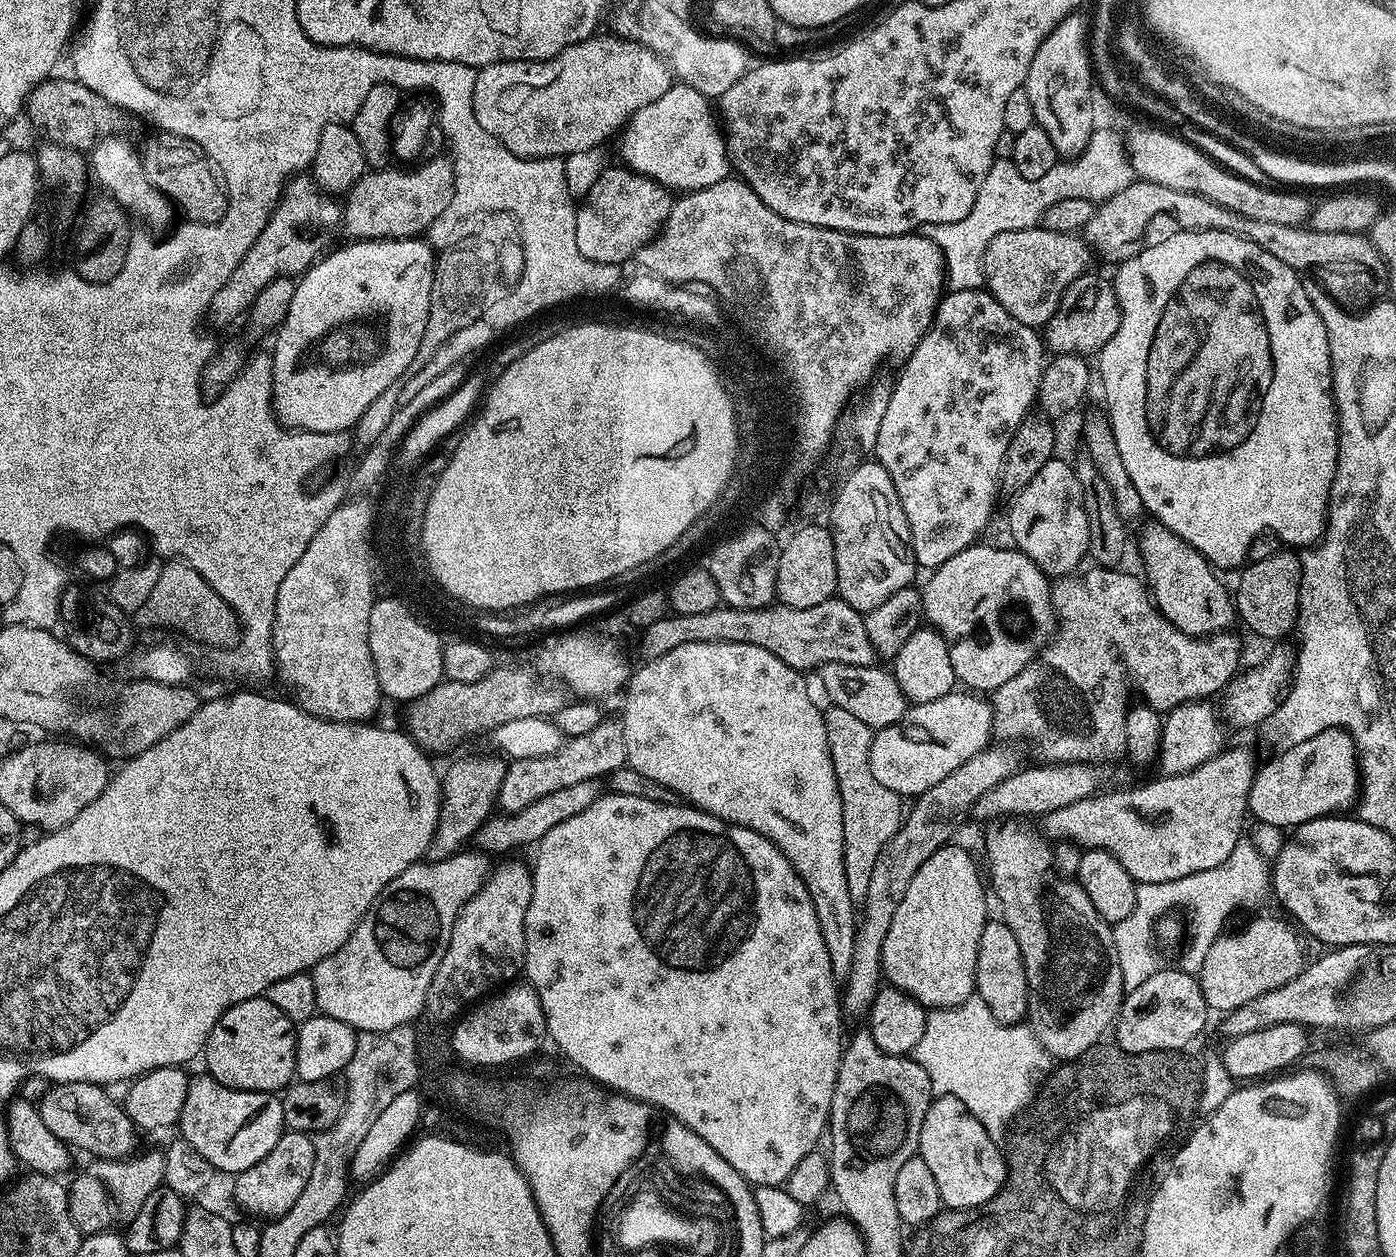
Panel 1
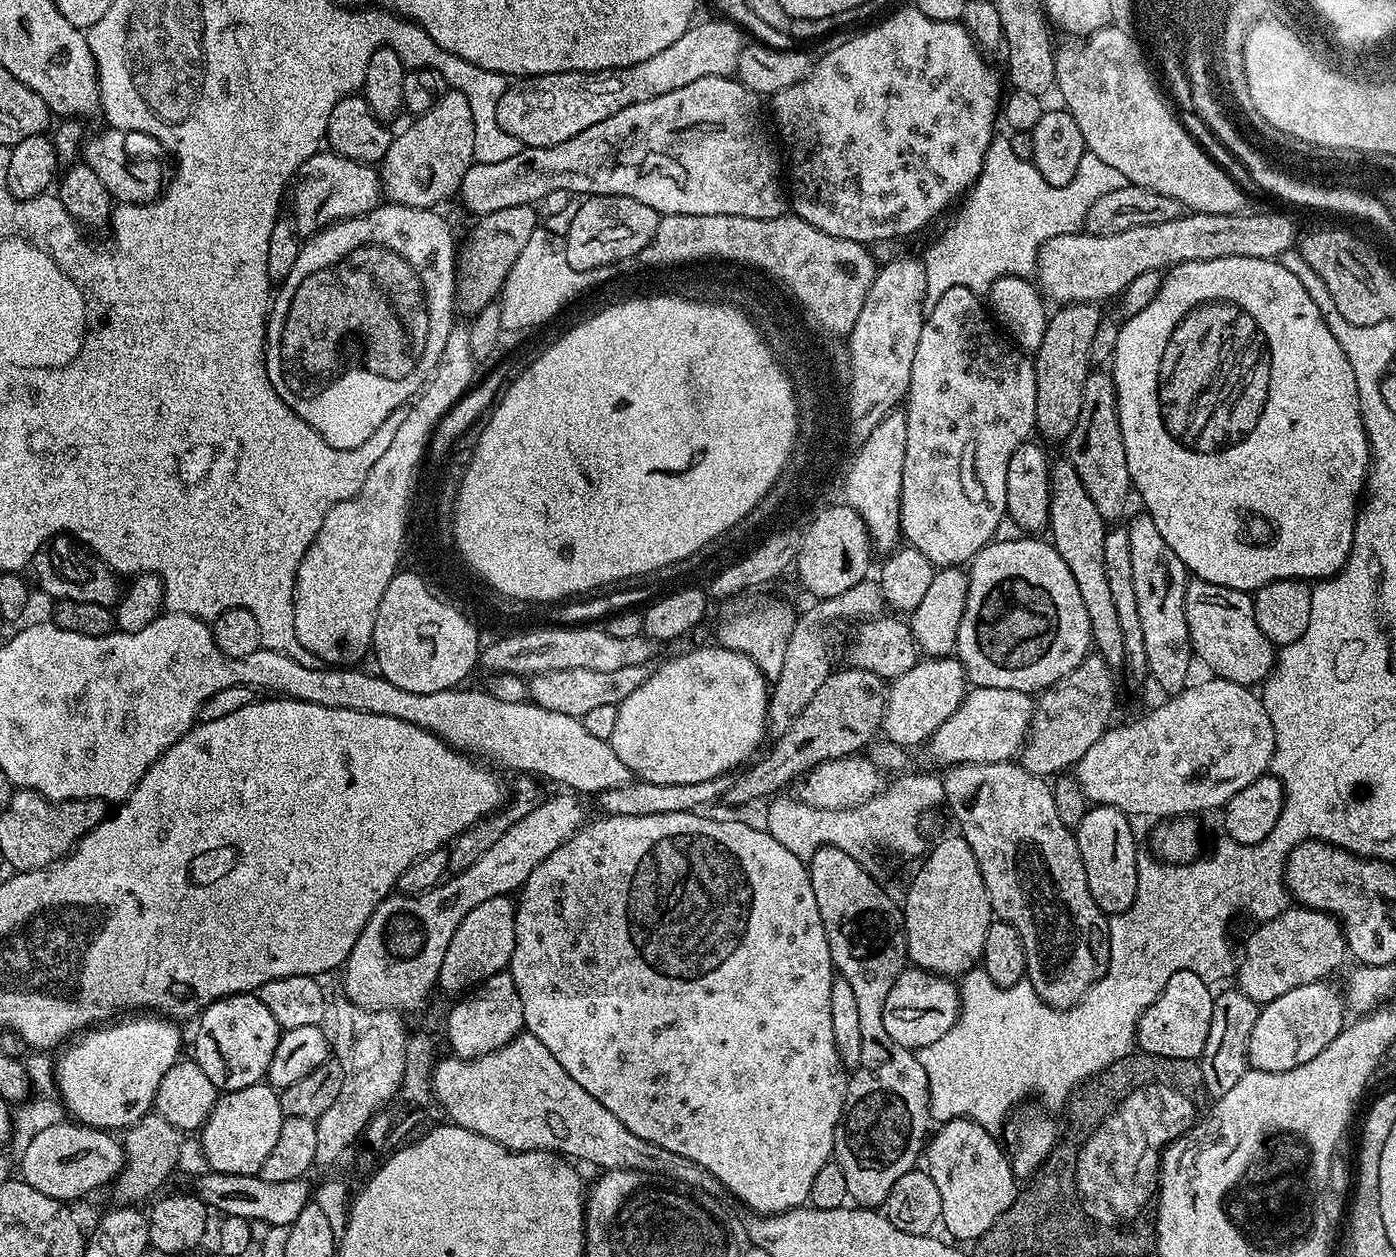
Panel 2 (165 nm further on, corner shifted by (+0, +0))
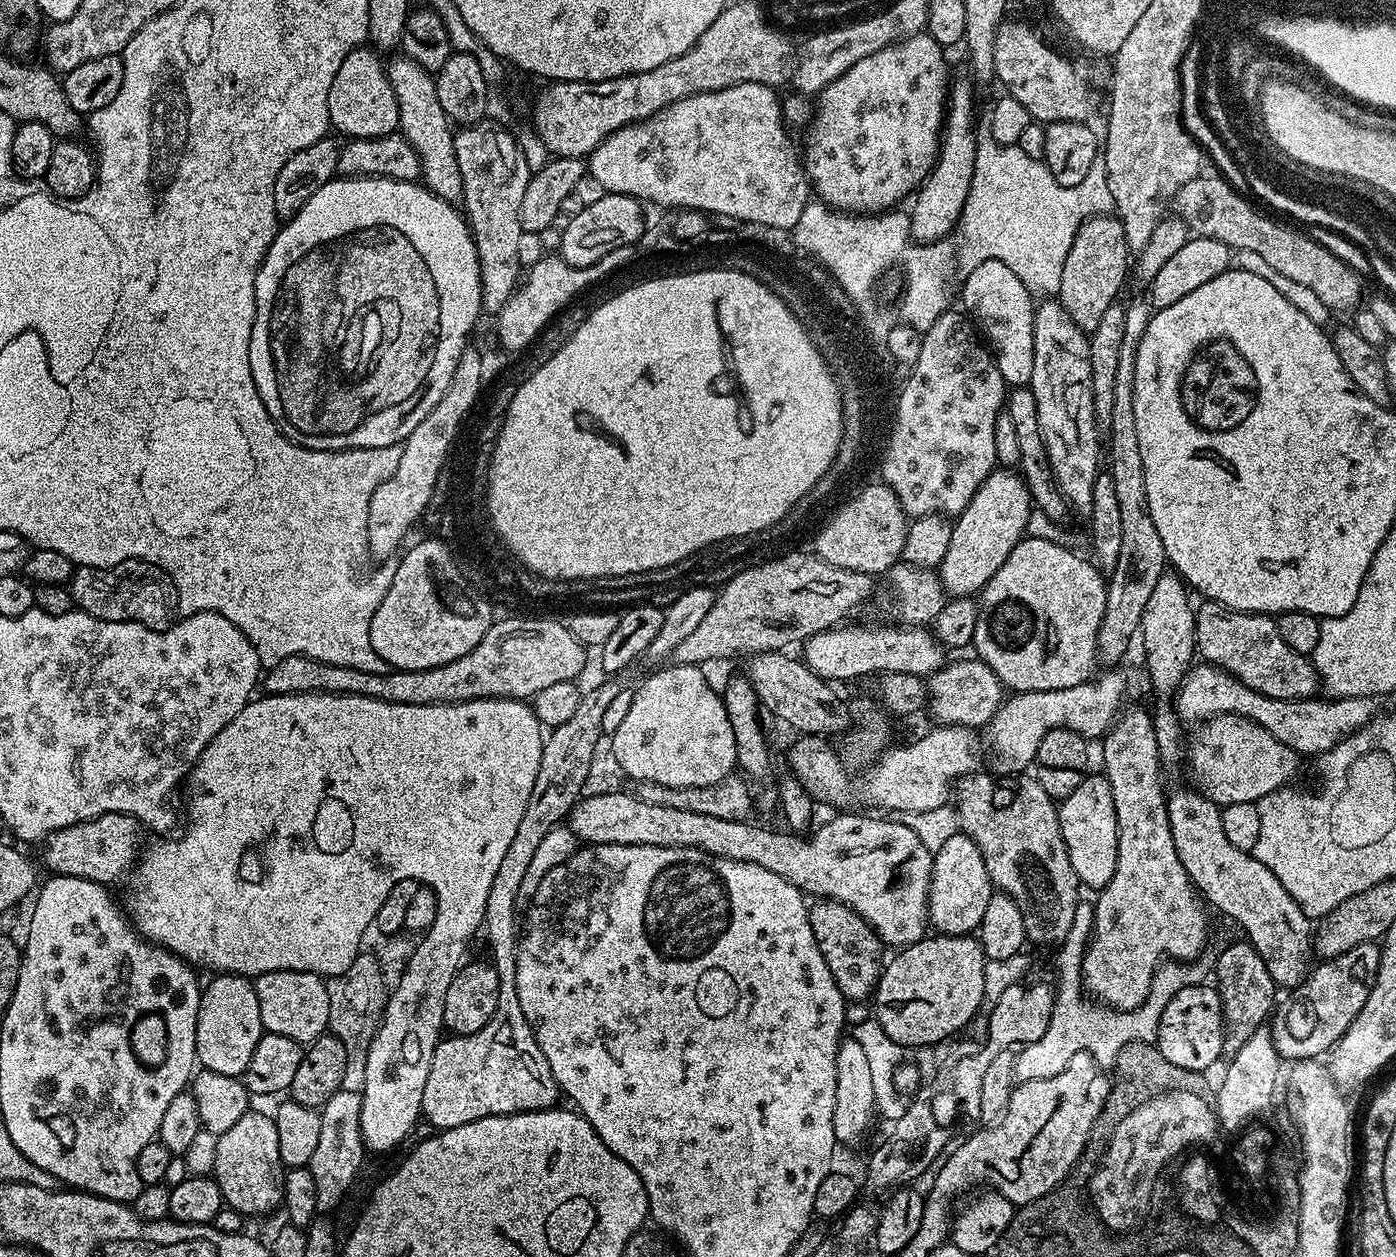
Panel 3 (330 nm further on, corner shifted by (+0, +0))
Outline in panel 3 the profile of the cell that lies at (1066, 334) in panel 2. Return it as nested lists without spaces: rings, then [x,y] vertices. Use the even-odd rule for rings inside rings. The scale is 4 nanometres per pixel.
[[[1115,215],[1091,216],[1078,230],[1074,242],[1070,246],[1070,254],[1066,254],[1066,266],[1062,266],[1062,286],[1058,293],[1060,305],[1070,314],[1072,321],[1091,334],[1098,326],[1102,314],[1114,303],[1117,303],[1120,291],[1124,288],[1124,279],[1130,276],[1130,249],[1126,242],[1126,230]]]

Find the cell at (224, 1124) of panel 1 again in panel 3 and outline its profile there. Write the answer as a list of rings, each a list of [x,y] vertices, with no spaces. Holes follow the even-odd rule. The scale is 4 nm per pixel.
[[[250,1110],[219,1136],[218,1158],[214,1162],[212,1176],[227,1207],[245,1218],[264,1216],[278,1209],[284,1202],[284,1173],[282,1158],[278,1154],[278,1130],[276,1121],[264,1112]]]

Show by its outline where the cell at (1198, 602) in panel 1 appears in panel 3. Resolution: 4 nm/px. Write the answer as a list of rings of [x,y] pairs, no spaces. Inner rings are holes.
[[[1204,600],[1195,609],[1196,651],[1207,663],[1229,672],[1238,682],[1283,700],[1311,700],[1317,695],[1322,681],[1311,659],[1298,650],[1290,650],[1282,642],[1276,620],[1262,612],[1239,612],[1213,600]],[[1317,688],[1317,692],[1316,692]]]

